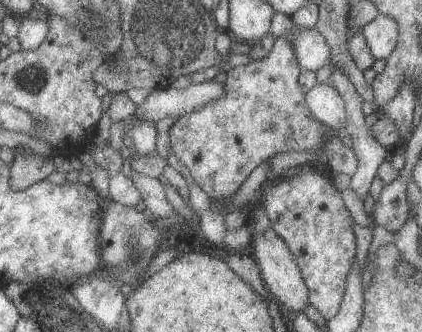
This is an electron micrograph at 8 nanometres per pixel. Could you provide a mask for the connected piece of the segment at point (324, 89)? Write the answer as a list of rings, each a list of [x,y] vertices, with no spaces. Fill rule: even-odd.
[[[330,82],[316,83],[313,89],[306,93],[306,103],[310,113],[318,121],[344,133],[347,126],[345,101]]]

